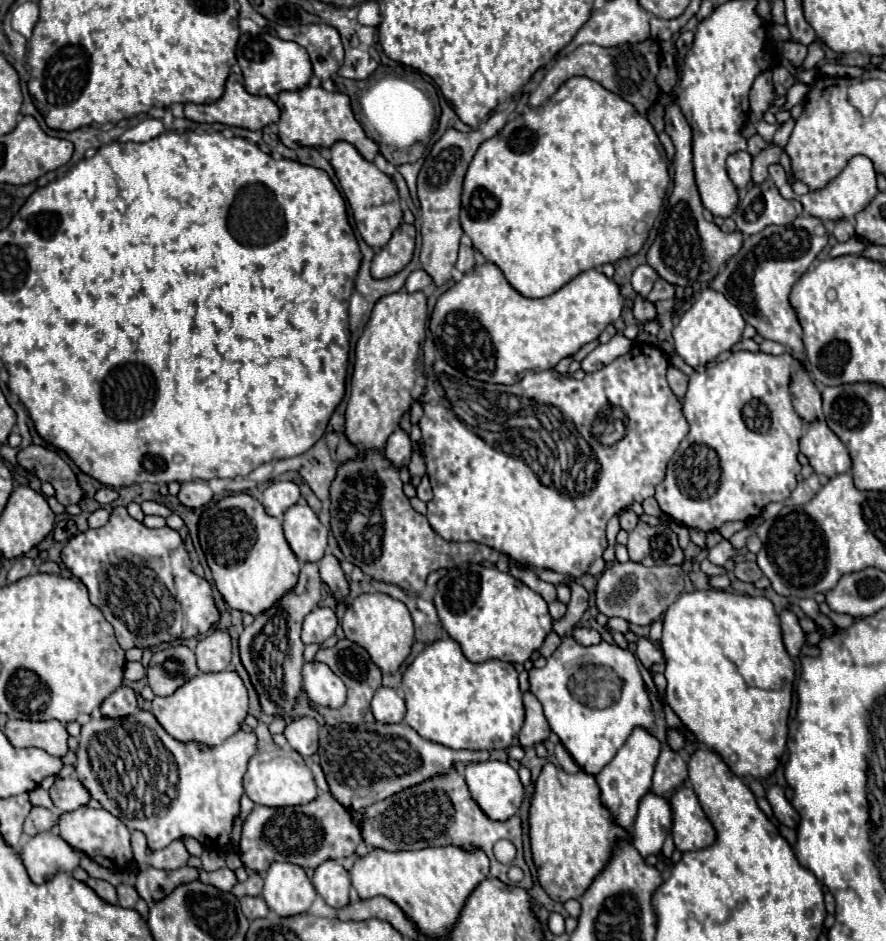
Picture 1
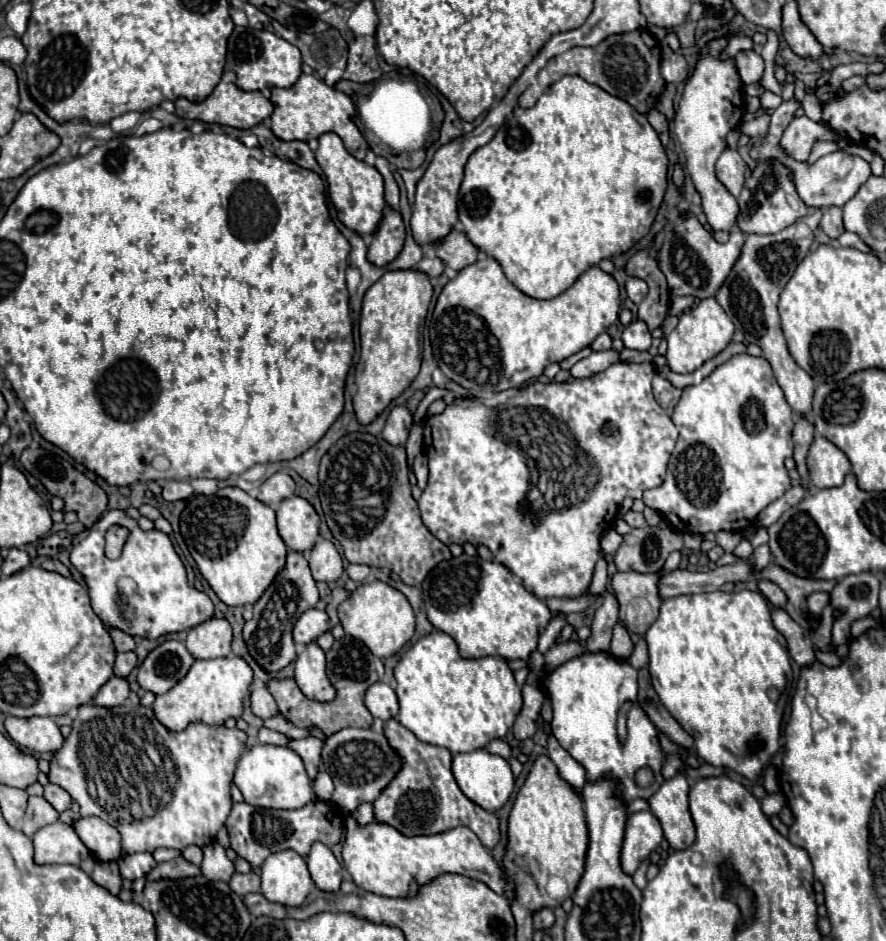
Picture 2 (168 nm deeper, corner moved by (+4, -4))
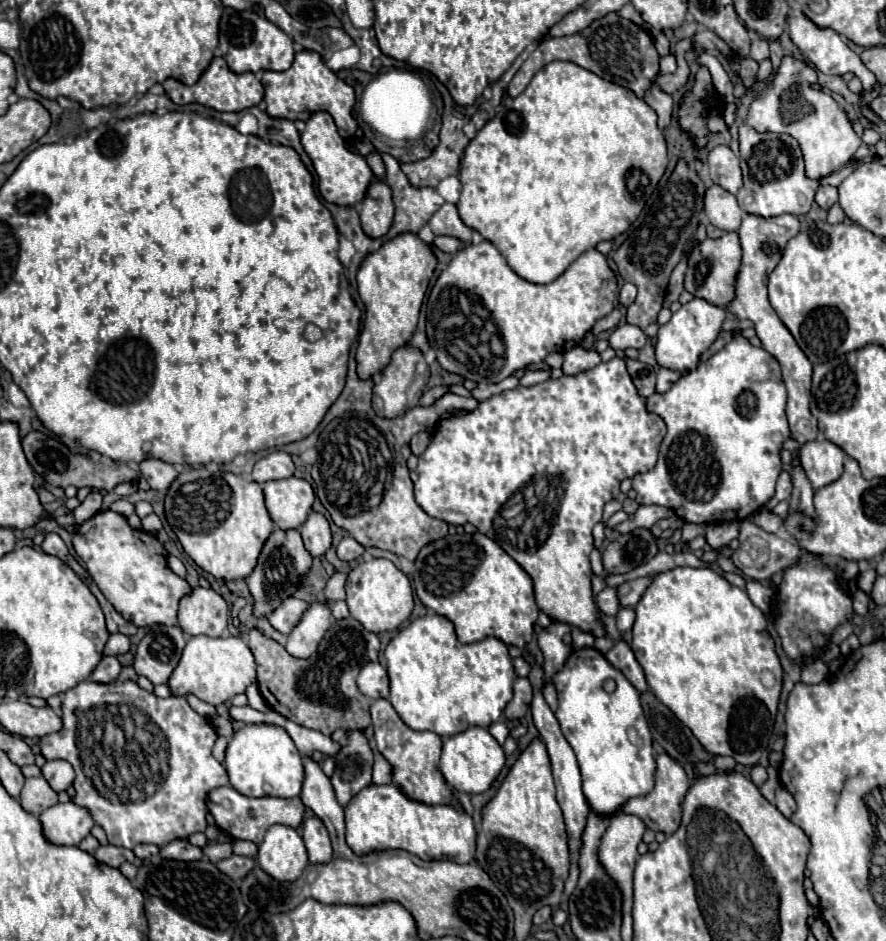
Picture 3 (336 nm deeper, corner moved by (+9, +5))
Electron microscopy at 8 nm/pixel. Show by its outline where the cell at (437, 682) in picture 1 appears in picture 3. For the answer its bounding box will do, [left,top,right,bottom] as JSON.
[385,614,517,738]

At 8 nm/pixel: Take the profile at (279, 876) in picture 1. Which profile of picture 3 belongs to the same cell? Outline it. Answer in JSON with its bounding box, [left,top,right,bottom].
[257,826,309,882]

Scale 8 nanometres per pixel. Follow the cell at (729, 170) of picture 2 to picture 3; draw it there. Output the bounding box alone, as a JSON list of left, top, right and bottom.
[709,146,741,194]

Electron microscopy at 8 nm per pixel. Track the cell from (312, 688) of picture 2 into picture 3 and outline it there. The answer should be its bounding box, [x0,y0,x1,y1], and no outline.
[285,602,333,658]

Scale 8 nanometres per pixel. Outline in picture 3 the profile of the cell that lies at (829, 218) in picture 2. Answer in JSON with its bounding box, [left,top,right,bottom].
[815,186,837,210]

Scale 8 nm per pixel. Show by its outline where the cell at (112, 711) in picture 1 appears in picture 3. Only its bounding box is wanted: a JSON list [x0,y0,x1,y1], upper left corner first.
[91,656,121,684]

